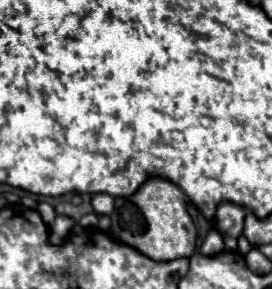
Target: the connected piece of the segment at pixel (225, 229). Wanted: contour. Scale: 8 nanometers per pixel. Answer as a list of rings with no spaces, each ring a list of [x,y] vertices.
[[[229,201],[221,203],[217,207],[217,213],[215,213],[215,217],[219,221],[219,231],[237,239],[243,233],[245,213],[247,213],[247,209],[241,207],[241,205],[233,205]]]

